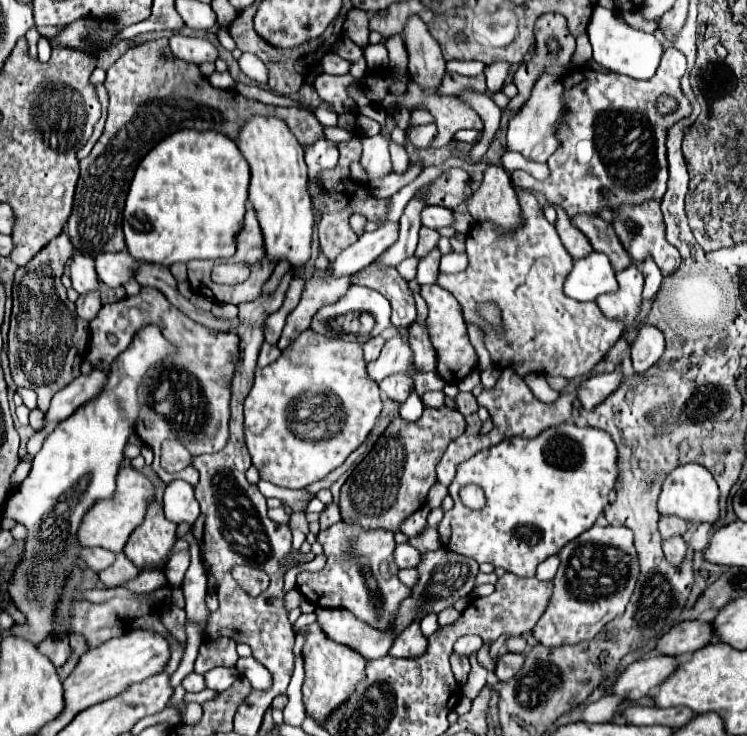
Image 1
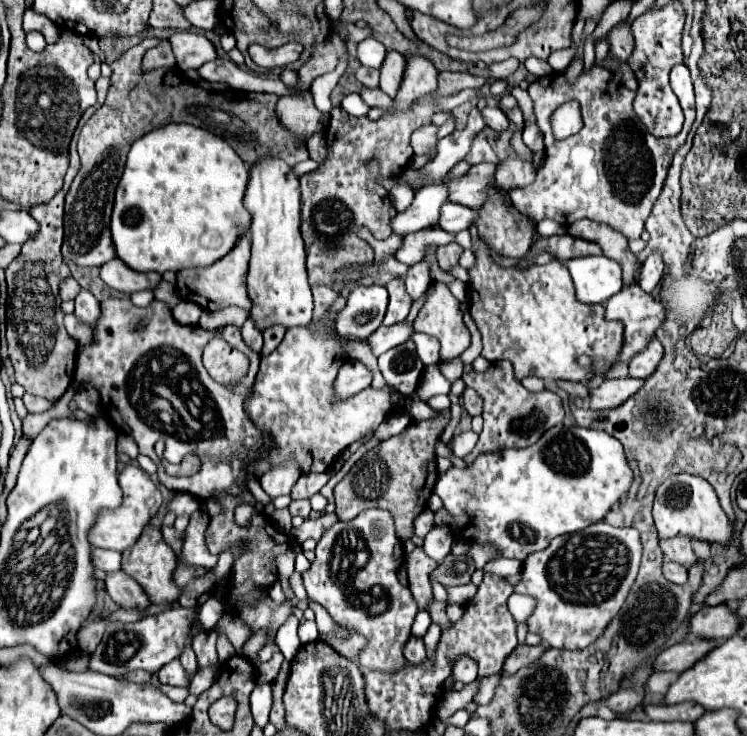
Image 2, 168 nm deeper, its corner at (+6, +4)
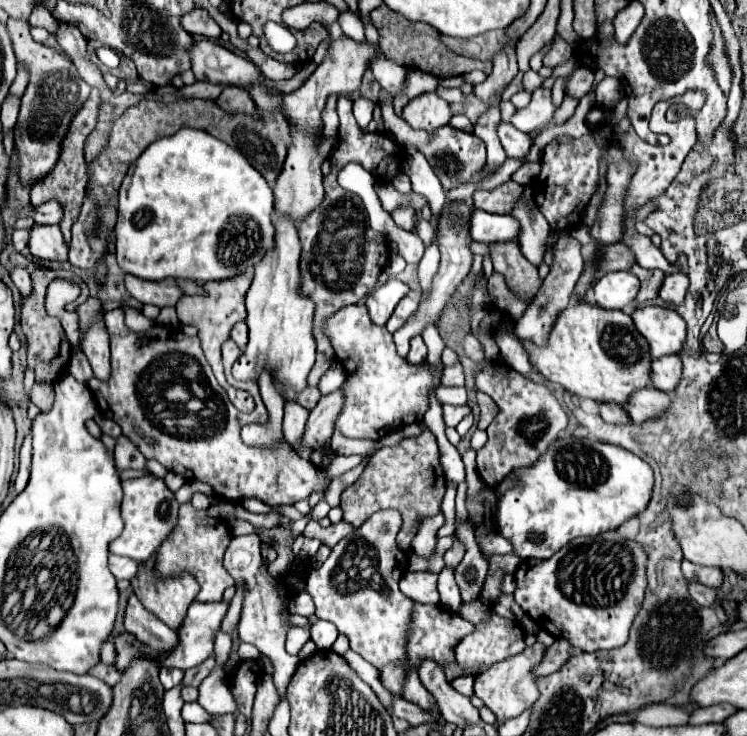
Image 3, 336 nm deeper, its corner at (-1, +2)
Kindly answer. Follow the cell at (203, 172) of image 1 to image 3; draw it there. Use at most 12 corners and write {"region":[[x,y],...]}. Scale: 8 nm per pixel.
{"region":[[184,127],[123,179],[123,273],[231,279],[229,217],[275,245],[273,189],[237,149]]}

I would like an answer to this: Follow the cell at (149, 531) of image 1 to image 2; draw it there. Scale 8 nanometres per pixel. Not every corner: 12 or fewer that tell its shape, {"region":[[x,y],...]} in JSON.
{"region":[[152,523],[122,553],[122,569],[152,603],[174,603],[176,553]]}

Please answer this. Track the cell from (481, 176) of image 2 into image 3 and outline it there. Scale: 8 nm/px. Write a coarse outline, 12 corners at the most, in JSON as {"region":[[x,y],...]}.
{"region":[[507,181],[475,191],[477,209],[503,215],[523,197],[523,185]]}

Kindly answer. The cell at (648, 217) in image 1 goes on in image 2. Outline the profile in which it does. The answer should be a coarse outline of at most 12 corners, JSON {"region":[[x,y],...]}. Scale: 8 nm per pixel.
{"region":[[658,251],[644,261],[640,287],[650,293],[664,275]]}

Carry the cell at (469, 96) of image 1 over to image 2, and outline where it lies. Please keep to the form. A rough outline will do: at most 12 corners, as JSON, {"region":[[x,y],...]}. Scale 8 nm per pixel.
{"region":[[498,107],[481,110],[486,126],[503,132],[510,126],[506,115]]}

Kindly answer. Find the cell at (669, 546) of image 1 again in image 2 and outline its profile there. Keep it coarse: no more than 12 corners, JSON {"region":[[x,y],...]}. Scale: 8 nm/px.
{"region":[[664,561],[664,577],[682,585],[686,567],[676,561]]}

